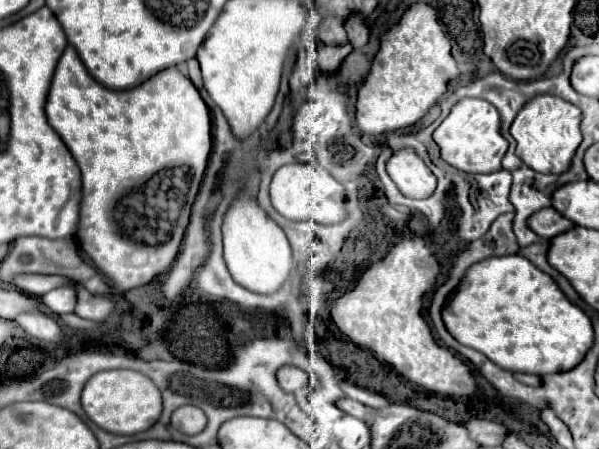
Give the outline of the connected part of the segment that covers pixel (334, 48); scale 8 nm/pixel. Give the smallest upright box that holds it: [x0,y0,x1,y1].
[319,43,353,71]

